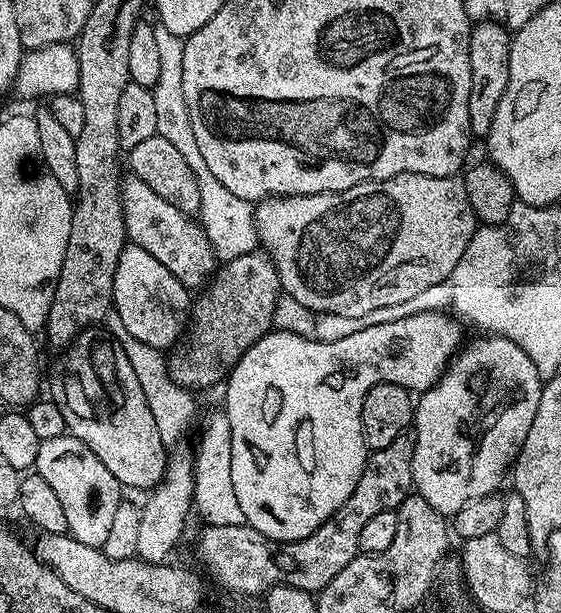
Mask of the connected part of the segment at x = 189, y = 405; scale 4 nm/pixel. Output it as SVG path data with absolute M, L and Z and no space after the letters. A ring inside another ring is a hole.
M111 312L106 318L108 334L115 338L125 351L125 357L129 359L129 365L133 373L137 373L137 381L141 381L141 390L145 393L145 401L149 401L149 410L153 413L153 421L157 421L157 430L161 433L161 441L168 449L175 449L179 442L187 435L191 422L195 419L195 399L190 390L177 381L167 368L167 359L164 352L157 348L151 348L147 343L135 339L129 330L125 328L123 321L116 312Z

